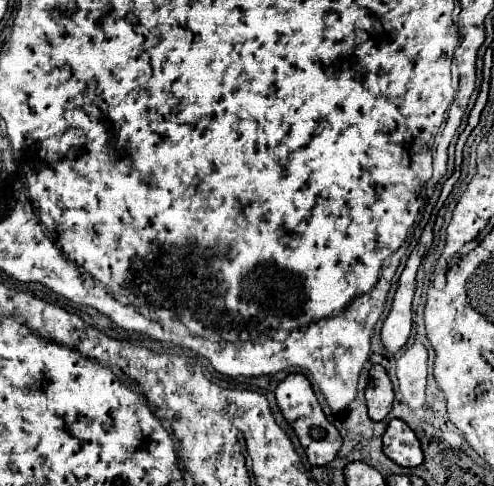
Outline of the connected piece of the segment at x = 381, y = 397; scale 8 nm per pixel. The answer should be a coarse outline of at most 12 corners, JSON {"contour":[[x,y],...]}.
{"contour":[[371,368],[365,398],[369,418],[385,420],[393,406],[387,370]]}

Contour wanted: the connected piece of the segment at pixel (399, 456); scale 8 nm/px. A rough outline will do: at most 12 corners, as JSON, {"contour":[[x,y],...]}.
{"contour":[[403,420],[383,434],[385,454],[399,466],[419,466],[423,450]]}

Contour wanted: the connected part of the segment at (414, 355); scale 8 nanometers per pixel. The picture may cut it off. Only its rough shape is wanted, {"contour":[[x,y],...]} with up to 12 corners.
{"contour":[[415,342],[397,360],[399,390],[425,404],[427,348]]}

